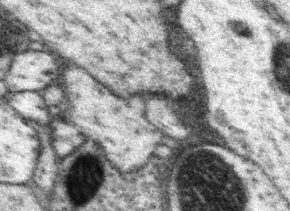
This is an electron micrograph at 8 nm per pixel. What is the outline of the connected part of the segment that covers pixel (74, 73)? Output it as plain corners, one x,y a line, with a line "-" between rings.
60,60
61,72
59,83
65,90
65,97
71,108
66,114
67,122
80,129
85,137
92,139
106,153
108,162
118,173
128,176
145,166
154,155
158,142
163,136
144,117
146,100
144,96
132,96
130,100
120,100
108,88
102,88
96,80
92,80
82,68
68,66

